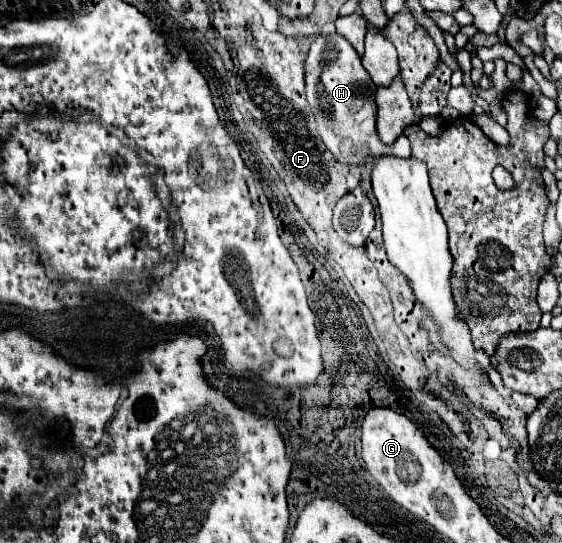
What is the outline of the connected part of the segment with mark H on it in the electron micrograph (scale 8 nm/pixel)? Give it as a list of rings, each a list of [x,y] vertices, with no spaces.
[[[339,33],[319,35],[311,43],[307,61],[305,61],[305,85],[307,85],[307,101],[315,111],[317,131],[327,145],[327,149],[337,157],[337,161],[347,165],[361,165],[367,157],[375,157],[381,153],[407,157],[411,155],[409,139],[401,135],[393,145],[381,143],[375,129],[375,83],[369,73],[361,65],[361,57],[353,49],[353,45],[341,37]]]

